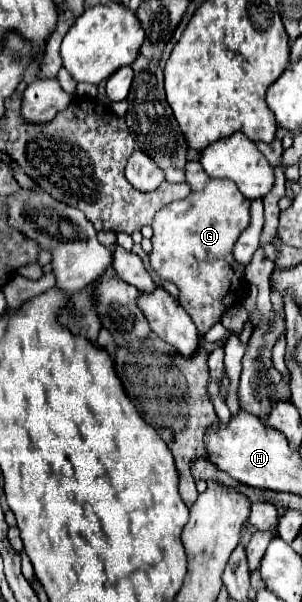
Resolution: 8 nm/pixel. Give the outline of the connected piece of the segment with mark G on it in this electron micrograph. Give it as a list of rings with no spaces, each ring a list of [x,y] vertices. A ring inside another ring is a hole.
[[[189,161],[187,165],[185,165],[185,183],[191,187],[191,193],[189,193],[189,197],[185,197],[185,199],[181,199],[181,201],[175,201],[175,203],[171,203],[169,207],[164,207],[154,217],[152,223],[152,229],[155,231],[155,235],[153,235],[153,251],[151,251],[151,255],[149,255],[149,259],[151,259],[151,267],[153,267],[153,271],[159,275],[159,277],[163,277],[163,279],[167,279],[167,281],[171,281],[171,283],[175,283],[177,285],[177,289],[179,289],[179,303],[183,305],[183,309],[189,313],[189,317],[193,319],[193,323],[195,323],[195,327],[197,327],[197,331],[199,331],[199,335],[205,335],[215,323],[219,323],[221,321],[221,317],[223,317],[223,313],[233,305],[233,303],[237,303],[237,301],[241,301],[243,297],[245,297],[245,293],[247,293],[247,281],[245,281],[245,265],[241,265],[241,263],[237,263],[235,261],[235,257],[233,257],[233,245],[237,243],[237,239],[239,239],[239,235],[241,235],[241,231],[249,225],[249,201],[245,201],[245,197],[241,197],[241,193],[239,193],[239,189],[237,189],[237,185],[233,185],[233,181],[225,181],[225,179],[213,179],[213,177],[207,177],[207,173],[203,171],[203,167],[201,167],[201,163],[199,161]]]

